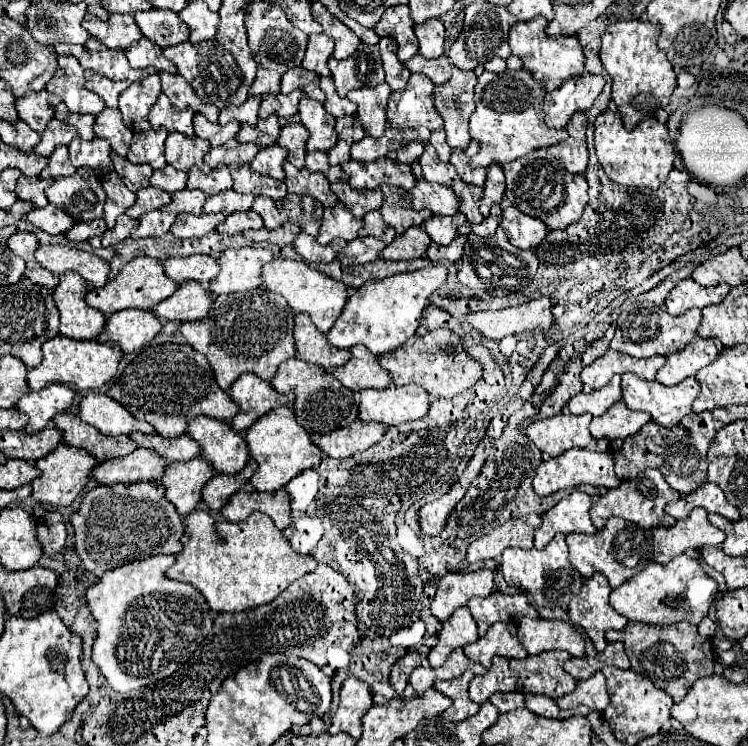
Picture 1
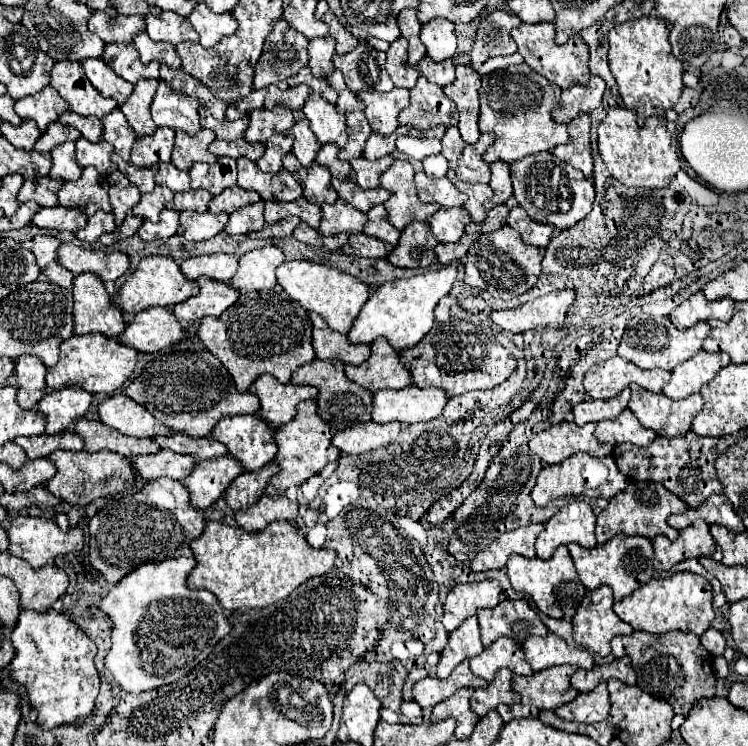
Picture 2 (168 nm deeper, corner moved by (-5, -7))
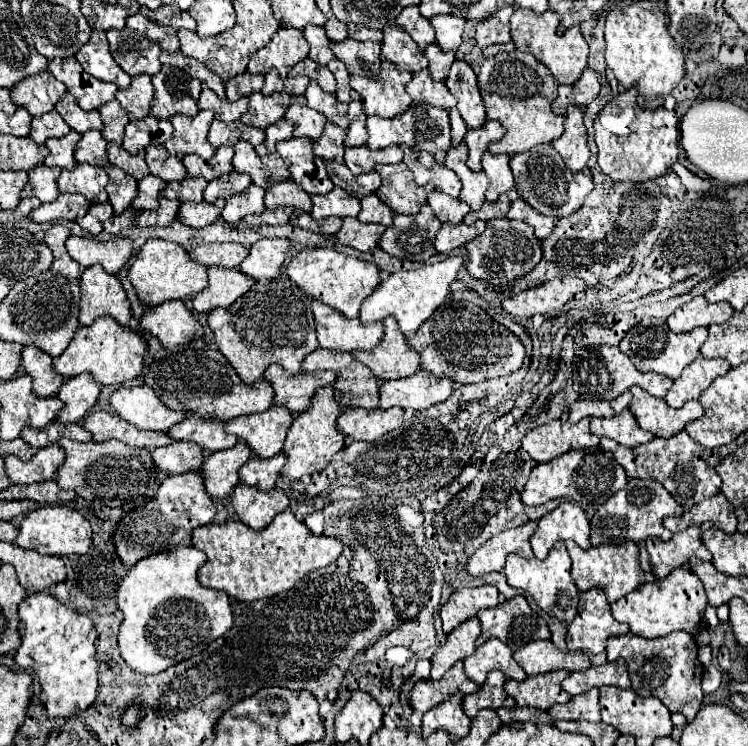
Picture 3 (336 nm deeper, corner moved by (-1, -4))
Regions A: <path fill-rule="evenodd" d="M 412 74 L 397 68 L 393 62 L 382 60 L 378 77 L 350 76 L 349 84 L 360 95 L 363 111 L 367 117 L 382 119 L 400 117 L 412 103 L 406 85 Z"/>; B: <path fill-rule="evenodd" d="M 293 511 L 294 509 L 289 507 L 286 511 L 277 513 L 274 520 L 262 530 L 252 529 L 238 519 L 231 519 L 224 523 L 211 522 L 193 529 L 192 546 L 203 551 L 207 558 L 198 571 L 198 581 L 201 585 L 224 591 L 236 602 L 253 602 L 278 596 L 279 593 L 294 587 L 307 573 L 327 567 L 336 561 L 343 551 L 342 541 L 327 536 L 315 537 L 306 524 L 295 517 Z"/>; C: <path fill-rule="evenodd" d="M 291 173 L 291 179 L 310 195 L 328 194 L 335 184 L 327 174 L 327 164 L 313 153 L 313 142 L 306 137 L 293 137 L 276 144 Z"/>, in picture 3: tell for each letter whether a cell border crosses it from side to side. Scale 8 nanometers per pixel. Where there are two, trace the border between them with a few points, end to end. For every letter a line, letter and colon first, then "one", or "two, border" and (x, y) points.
A: one
B: one
C: one

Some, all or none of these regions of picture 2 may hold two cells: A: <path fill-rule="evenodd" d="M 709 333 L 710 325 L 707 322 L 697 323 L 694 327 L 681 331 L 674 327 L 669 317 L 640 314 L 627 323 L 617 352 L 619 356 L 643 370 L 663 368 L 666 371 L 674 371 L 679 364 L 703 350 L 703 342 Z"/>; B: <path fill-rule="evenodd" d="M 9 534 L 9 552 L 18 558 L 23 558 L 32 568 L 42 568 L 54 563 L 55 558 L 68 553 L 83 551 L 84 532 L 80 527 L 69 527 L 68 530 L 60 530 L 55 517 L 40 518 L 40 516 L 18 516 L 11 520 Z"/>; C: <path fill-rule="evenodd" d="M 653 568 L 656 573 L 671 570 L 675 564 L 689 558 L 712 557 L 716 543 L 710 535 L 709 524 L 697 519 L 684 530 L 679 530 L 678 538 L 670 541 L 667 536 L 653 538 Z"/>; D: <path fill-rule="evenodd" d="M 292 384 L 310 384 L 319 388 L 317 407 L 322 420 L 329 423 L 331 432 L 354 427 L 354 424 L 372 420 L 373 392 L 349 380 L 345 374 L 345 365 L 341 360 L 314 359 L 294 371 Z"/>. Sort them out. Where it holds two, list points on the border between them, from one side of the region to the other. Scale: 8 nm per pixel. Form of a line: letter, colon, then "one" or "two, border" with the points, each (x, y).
A: one
B: one
C: one
D: one

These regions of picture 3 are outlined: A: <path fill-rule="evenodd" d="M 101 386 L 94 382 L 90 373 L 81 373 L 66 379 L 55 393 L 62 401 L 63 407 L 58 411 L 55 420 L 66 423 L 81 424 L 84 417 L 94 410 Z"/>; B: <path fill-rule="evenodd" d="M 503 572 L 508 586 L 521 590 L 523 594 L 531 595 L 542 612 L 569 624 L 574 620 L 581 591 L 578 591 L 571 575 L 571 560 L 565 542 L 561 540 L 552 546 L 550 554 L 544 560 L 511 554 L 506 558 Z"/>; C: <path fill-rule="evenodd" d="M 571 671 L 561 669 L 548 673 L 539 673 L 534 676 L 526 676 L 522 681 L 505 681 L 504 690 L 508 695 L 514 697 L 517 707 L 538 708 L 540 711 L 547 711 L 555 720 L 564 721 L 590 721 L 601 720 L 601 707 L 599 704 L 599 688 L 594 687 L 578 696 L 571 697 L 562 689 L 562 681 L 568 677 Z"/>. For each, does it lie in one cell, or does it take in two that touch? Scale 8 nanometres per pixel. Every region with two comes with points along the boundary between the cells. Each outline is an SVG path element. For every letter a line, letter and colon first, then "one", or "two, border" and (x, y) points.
A: one
B: one
C: two, border (571, 697), (565, 702), (553, 704), (546, 710)

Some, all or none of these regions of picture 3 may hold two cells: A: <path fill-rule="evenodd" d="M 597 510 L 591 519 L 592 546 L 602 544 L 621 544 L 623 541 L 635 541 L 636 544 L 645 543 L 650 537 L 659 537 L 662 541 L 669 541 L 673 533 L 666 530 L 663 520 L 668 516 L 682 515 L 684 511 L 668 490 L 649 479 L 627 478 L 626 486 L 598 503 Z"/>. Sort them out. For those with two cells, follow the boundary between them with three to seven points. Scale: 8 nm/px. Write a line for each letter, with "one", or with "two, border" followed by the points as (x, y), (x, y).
A: one

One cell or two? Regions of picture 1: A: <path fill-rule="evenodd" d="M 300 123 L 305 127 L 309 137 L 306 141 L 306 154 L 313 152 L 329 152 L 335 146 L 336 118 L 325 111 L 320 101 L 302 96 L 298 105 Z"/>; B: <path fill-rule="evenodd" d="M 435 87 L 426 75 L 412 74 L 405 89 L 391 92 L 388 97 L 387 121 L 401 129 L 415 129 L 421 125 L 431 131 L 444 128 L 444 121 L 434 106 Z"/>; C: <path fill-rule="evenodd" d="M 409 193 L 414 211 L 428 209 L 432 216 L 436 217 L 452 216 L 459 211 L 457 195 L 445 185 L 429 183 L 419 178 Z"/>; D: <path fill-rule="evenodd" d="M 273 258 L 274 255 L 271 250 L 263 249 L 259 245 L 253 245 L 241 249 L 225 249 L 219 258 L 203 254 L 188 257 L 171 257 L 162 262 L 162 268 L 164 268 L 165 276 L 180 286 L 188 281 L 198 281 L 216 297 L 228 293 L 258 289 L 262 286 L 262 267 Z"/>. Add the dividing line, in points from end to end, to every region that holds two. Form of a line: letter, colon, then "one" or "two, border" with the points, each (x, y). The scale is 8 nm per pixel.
A: one
B: one
C: one
D: two, border (216, 258), (215, 261), (219, 272), (207, 286)

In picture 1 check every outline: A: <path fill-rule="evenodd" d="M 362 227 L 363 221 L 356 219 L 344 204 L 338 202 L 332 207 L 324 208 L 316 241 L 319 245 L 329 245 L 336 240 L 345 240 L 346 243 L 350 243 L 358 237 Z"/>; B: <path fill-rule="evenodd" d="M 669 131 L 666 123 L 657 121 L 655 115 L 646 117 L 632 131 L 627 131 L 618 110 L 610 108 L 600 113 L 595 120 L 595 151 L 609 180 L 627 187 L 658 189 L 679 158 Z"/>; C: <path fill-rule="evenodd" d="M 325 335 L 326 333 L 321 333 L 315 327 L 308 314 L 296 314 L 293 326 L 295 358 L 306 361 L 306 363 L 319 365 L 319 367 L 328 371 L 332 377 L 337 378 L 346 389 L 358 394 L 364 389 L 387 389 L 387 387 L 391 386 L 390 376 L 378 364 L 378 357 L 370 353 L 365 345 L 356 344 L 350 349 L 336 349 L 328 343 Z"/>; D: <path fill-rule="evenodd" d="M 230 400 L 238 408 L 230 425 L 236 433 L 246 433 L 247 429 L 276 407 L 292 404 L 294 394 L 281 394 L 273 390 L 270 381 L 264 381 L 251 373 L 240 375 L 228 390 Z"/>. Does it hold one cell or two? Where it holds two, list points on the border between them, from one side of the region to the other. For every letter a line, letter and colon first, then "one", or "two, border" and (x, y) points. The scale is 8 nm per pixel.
A: one
B: one
C: two, border (350, 349), (350, 357), (344, 363), (327, 370)
D: one

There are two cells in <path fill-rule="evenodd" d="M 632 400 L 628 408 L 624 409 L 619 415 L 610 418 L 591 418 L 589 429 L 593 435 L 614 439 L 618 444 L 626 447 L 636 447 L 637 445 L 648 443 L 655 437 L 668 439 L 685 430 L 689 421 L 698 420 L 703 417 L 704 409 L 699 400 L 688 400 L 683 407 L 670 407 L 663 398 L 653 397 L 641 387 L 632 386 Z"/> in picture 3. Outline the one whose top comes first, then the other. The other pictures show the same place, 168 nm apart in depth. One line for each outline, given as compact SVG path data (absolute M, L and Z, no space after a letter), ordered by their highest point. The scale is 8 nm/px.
M632 386L632 400L628 410L636 417L636 422L644 431L655 437L668 439L685 430L689 421L703 417L704 409L699 400L688 400L683 407L670 407L663 398L653 397L641 387Z
M628 409L610 418L591 418L589 429L593 435L614 439L626 447L648 443L655 438L653 433L644 431L636 422L636 417Z

